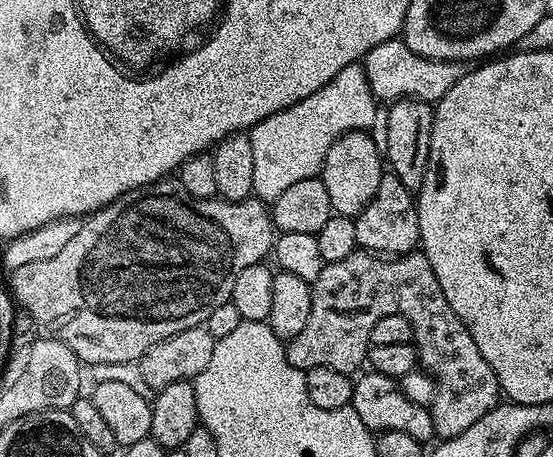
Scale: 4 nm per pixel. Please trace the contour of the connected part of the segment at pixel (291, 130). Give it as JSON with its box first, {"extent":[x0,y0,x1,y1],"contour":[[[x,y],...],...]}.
{"extent":[249,65,381,204],"contour":[[[362,65],[341,68],[325,88],[317,88],[313,96],[297,100],[289,108],[261,120],[249,131],[253,144],[252,195],[268,204],[277,200],[281,192],[301,180],[318,178],[323,173],[325,156],[333,148],[333,140],[351,130],[370,131],[373,120],[381,113],[380,103],[369,88]]]}

